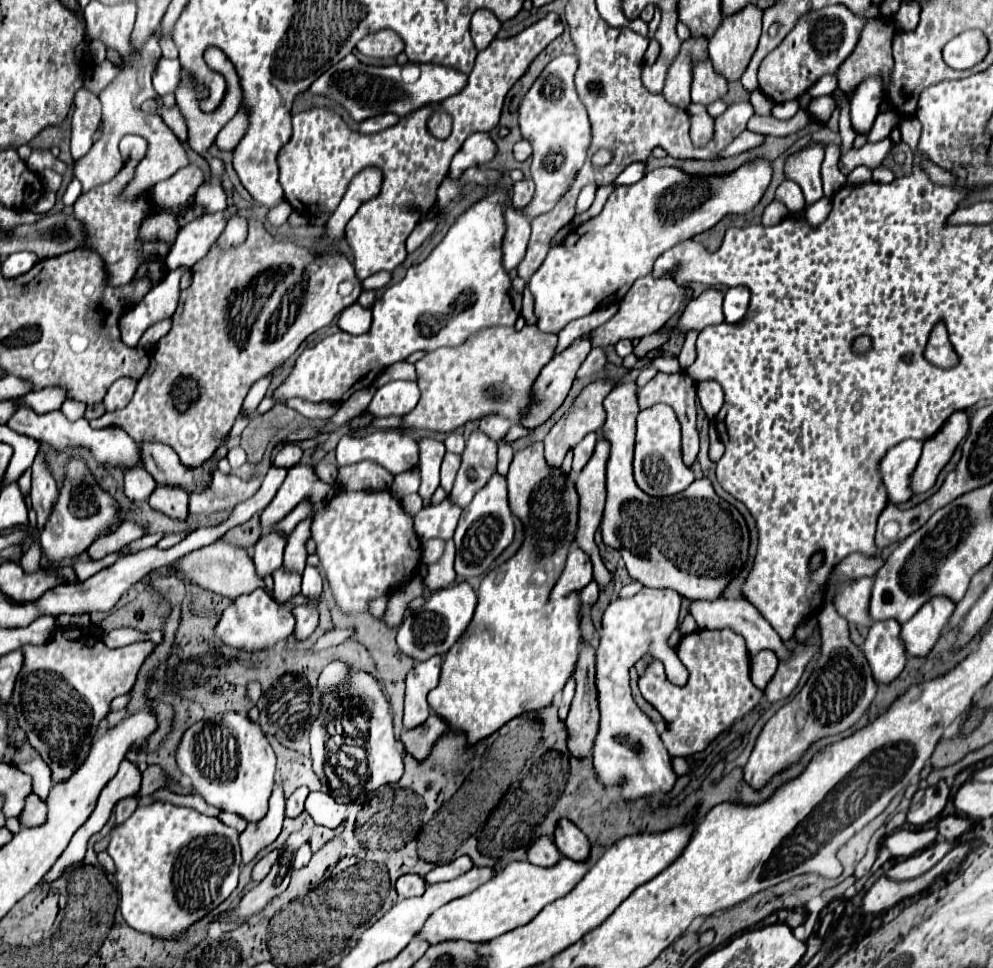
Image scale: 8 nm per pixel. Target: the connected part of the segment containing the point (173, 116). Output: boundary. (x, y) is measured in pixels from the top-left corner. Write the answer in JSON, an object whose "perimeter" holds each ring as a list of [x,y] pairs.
{"perimeter":[[[161,105],[161,117],[165,121],[165,125],[175,133],[175,137],[183,143],[187,143],[187,123],[185,123],[185,117],[181,115],[179,107],[173,105],[173,107],[167,107],[167,105]]]}

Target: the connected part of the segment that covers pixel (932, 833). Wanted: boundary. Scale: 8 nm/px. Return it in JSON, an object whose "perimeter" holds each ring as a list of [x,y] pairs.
{"perimeter":[[[901,829],[885,839],[885,847],[891,851],[893,857],[911,857],[917,851],[931,847],[937,841],[937,829],[921,829],[921,831],[907,831]]]}

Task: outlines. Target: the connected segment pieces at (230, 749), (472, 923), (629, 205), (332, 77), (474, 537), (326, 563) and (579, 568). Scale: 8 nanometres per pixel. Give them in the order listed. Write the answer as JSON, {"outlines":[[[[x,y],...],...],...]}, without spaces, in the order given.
{"outlines":[[[[231,711],[219,723],[199,721],[189,727],[177,749],[177,765],[193,789],[219,811],[235,813],[247,823],[265,817],[273,791],[275,753],[261,733],[261,727],[251,723],[247,715]]],[[[599,845],[591,847],[589,861],[577,863],[567,857],[559,861],[553,869],[537,869],[537,865],[529,865],[527,861],[513,863],[505,867],[501,873],[497,873],[493,879],[471,891],[469,895],[463,895],[441,909],[437,909],[421,927],[417,933],[419,939],[427,941],[429,945],[437,945],[443,941],[469,941],[469,943],[481,943],[491,941],[493,937],[499,937],[503,933],[509,933],[521,925],[527,925],[545,905],[553,903],[559,897],[565,897],[577,881],[589,871],[589,867],[597,861],[597,853],[601,851]]],[[[757,159],[725,177],[691,177],[675,167],[661,167],[647,173],[641,181],[629,187],[613,189],[603,211],[595,219],[573,229],[561,245],[551,247],[543,265],[529,279],[529,289],[535,297],[537,327],[543,333],[559,333],[569,321],[585,317],[603,305],[619,303],[639,277],[651,273],[653,261],[663,251],[711,229],[717,221],[721,221],[721,217],[729,213],[751,211],[761,201],[765,189],[769,187],[769,181],[771,163],[765,159]]],[[[349,55],[345,59],[341,59],[337,65],[333,65],[331,69],[327,69],[313,85],[311,85],[311,93],[315,95],[325,95],[337,103],[341,103],[355,121],[365,121],[369,117],[381,115],[381,113],[395,113],[397,117],[405,117],[411,115],[411,111],[415,111],[417,107],[425,107],[435,105],[437,101],[445,101],[451,95],[457,95],[463,91],[463,87],[467,85],[467,75],[465,73],[457,73],[455,69],[443,67],[443,65],[431,65],[431,63],[423,63],[419,65],[421,75],[415,83],[403,83],[401,79],[401,67],[399,65],[389,65],[389,67],[369,67],[363,65],[355,59],[355,55]]],[[[495,473],[489,479],[489,485],[485,485],[485,489],[477,491],[471,505],[463,509],[459,525],[455,529],[453,541],[455,541],[455,573],[457,577],[469,579],[469,577],[477,577],[477,575],[485,575],[493,561],[511,545],[513,541],[513,515],[507,503],[507,485],[505,485],[505,477],[501,477],[499,473]]],[[[341,491],[315,511],[311,535],[317,543],[321,571],[329,579],[337,605],[347,613],[365,613],[371,599],[387,597],[419,569],[421,543],[413,531],[413,519],[387,491]]],[[[571,549],[563,567],[561,577],[557,579],[557,585],[553,587],[551,595],[549,595],[549,603],[563,599],[571,593],[579,593],[583,587],[587,587],[591,583],[593,575],[591,575],[591,561],[587,557],[587,553],[583,553],[581,549]]]]}

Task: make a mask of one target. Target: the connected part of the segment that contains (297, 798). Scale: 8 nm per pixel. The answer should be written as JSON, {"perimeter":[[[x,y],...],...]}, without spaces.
{"perimeter":[[[299,787],[299,789],[287,799],[287,811],[285,811],[287,817],[299,817],[299,815],[303,813],[303,809],[305,809],[305,799],[307,799],[305,791],[307,791],[307,795],[309,795],[309,789],[307,789],[307,787]]]}

